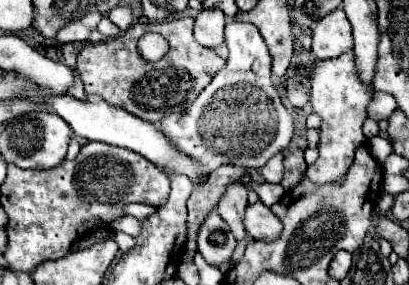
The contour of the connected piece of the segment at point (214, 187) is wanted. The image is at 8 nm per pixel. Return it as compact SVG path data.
M223 165L219 169L215 169L213 173L209 173L209 179L193 189L193 195L187 203L189 207L189 219L187 219L187 243L185 243L185 257L183 261L193 261L193 253L195 253L195 235L201 227L201 221L209 215L209 211L219 203L221 195L227 191L227 187L231 183L235 183L241 175L245 173L245 169L241 167L233 167L233 165Z

